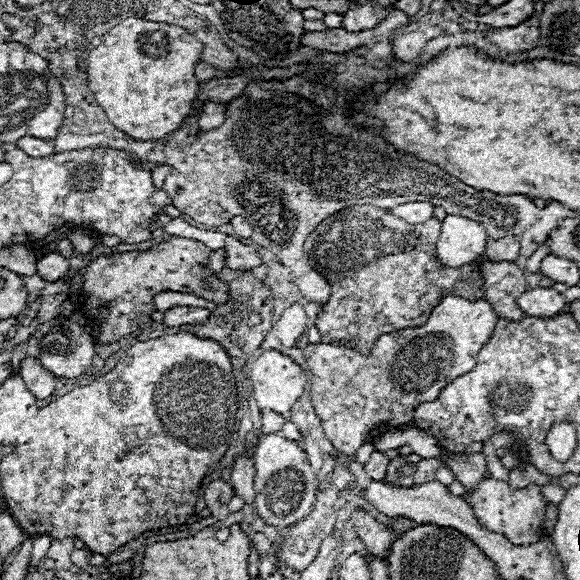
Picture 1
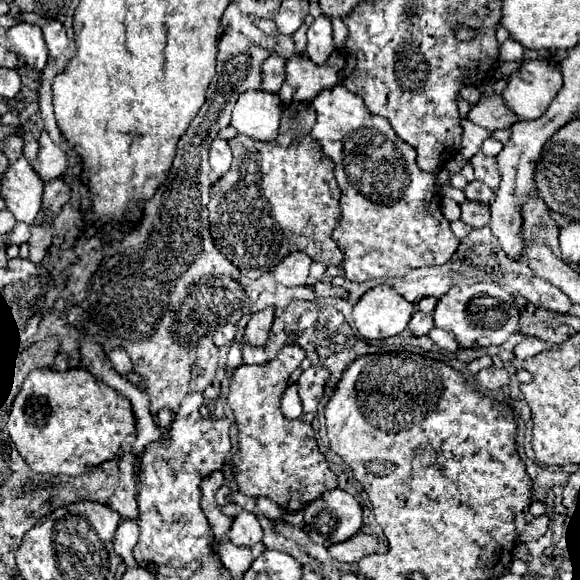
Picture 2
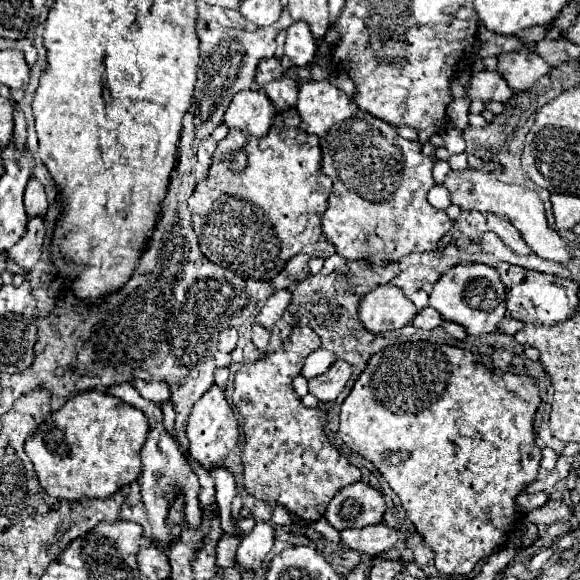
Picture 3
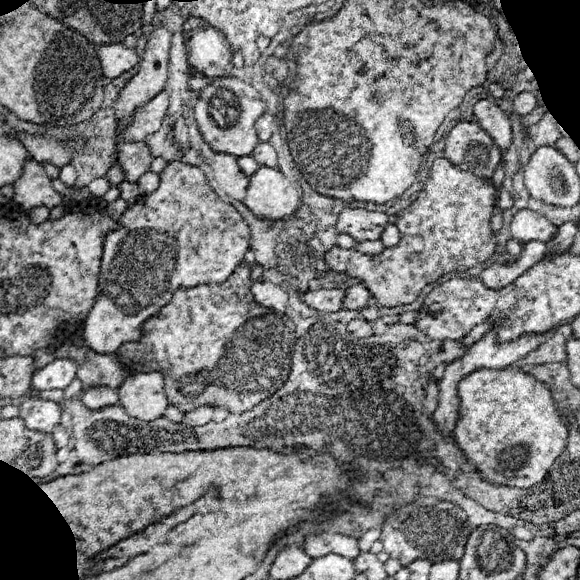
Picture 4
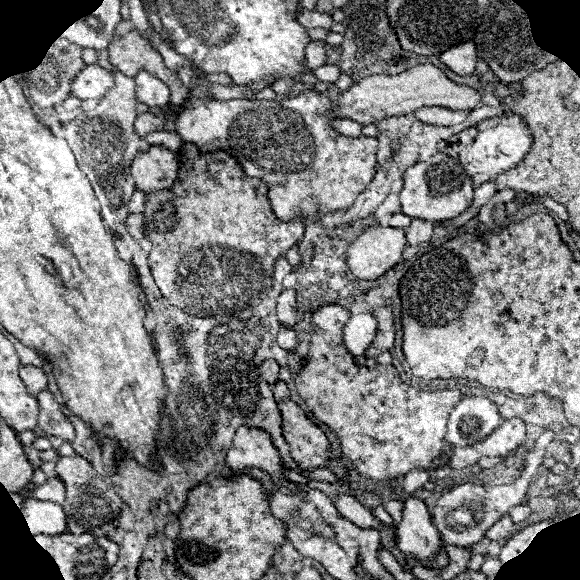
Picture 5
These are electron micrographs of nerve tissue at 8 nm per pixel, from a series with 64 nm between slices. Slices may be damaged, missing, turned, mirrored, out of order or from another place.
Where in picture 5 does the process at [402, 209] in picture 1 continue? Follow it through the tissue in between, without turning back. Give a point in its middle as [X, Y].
[135, 223]

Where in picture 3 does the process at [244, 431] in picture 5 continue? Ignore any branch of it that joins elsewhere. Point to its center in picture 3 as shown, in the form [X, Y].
[156, 392]

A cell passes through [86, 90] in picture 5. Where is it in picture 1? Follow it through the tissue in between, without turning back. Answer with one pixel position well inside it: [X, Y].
[559, 270]

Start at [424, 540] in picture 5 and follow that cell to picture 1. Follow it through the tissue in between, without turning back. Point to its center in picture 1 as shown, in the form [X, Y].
[52, 267]

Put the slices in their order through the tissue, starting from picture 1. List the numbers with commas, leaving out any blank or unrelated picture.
1, 2, 4, 3, 5

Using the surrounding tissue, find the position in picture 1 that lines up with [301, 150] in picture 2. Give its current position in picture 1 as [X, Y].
[430, 290]

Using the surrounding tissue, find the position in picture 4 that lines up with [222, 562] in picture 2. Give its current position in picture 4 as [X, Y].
[563, 228]

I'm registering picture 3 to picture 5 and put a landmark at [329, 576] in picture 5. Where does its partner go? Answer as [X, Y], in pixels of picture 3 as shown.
[150, 542]

